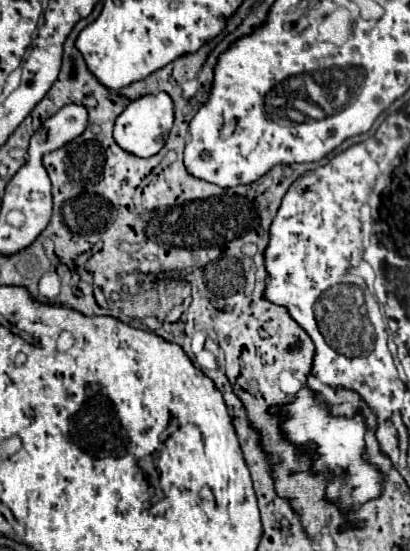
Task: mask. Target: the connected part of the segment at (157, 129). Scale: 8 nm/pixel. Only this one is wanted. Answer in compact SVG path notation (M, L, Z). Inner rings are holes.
M166 92L146 94L146 96L140 96L138 100L130 102L126 106L126 110L118 116L118 120L114 124L114 140L128 154L134 154L140 158L150 158L150 156L158 154L162 150L162 146L166 144L172 124L174 124L174 112L172 112L170 96Z

